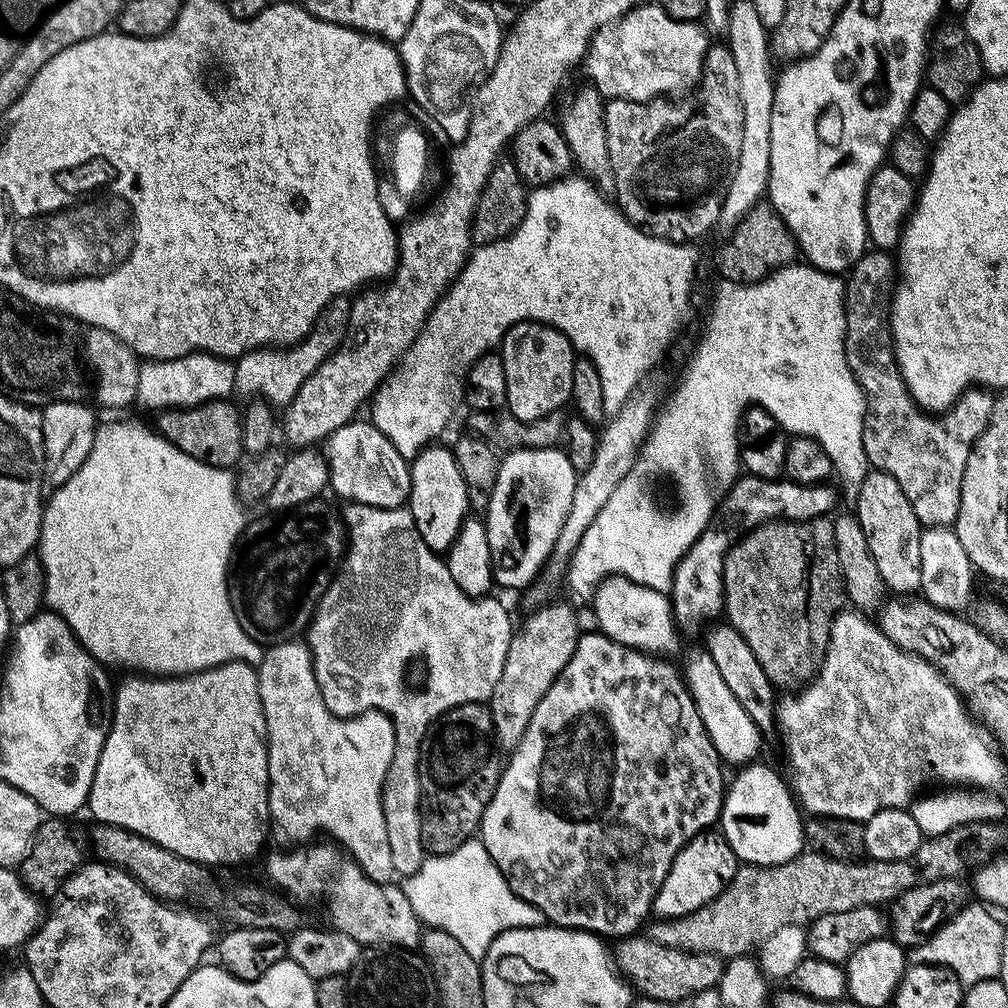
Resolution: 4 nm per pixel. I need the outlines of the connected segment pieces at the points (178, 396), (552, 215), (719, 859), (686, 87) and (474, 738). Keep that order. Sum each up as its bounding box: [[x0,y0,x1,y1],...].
[[136,352,235,410],[370,174,696,462],[651,831,737,920],[582,2,710,102],[418,703,502,856]]

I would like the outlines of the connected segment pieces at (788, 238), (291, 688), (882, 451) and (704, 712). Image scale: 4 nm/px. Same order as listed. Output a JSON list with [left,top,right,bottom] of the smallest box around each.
[[716,202,797,284],[256,642,394,884],[844,250,996,528],[682,650,762,766]]

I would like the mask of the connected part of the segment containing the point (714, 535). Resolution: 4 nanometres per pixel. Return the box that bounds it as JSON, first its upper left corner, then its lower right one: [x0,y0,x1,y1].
[670,475,836,629]

